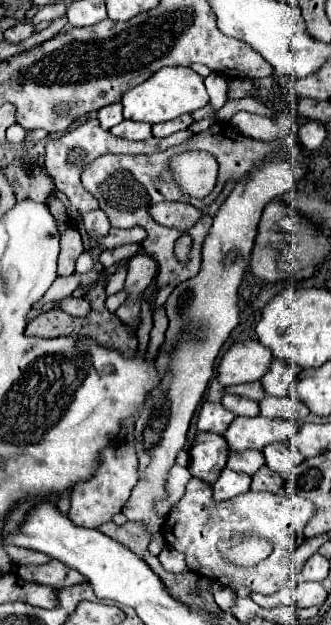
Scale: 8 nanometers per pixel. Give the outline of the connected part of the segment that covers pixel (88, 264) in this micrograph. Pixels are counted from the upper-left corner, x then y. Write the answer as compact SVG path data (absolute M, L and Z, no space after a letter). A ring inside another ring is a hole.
M86 250L79 256L75 264L75 271L78 273L88 273L94 268L94 260L90 250Z

